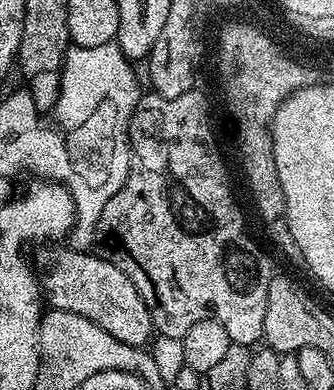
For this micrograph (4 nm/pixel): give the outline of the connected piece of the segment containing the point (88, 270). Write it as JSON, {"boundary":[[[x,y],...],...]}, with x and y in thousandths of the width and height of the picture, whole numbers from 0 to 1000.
{"boundary":[[[126,631],[105,656],[96,656],[96,677],[111,690],[108,705],[117,728],[126,731],[132,769],[150,790],[177,790],[216,805],[240,805],[240,815],[263,815],[263,826],[284,826],[302,844],[320,846],[359,877],[401,890],[434,890],[461,862],[449,797],[395,713],[371,703],[350,682],[302,651],[284,651],[269,641],[237,641],[219,631]]]}

